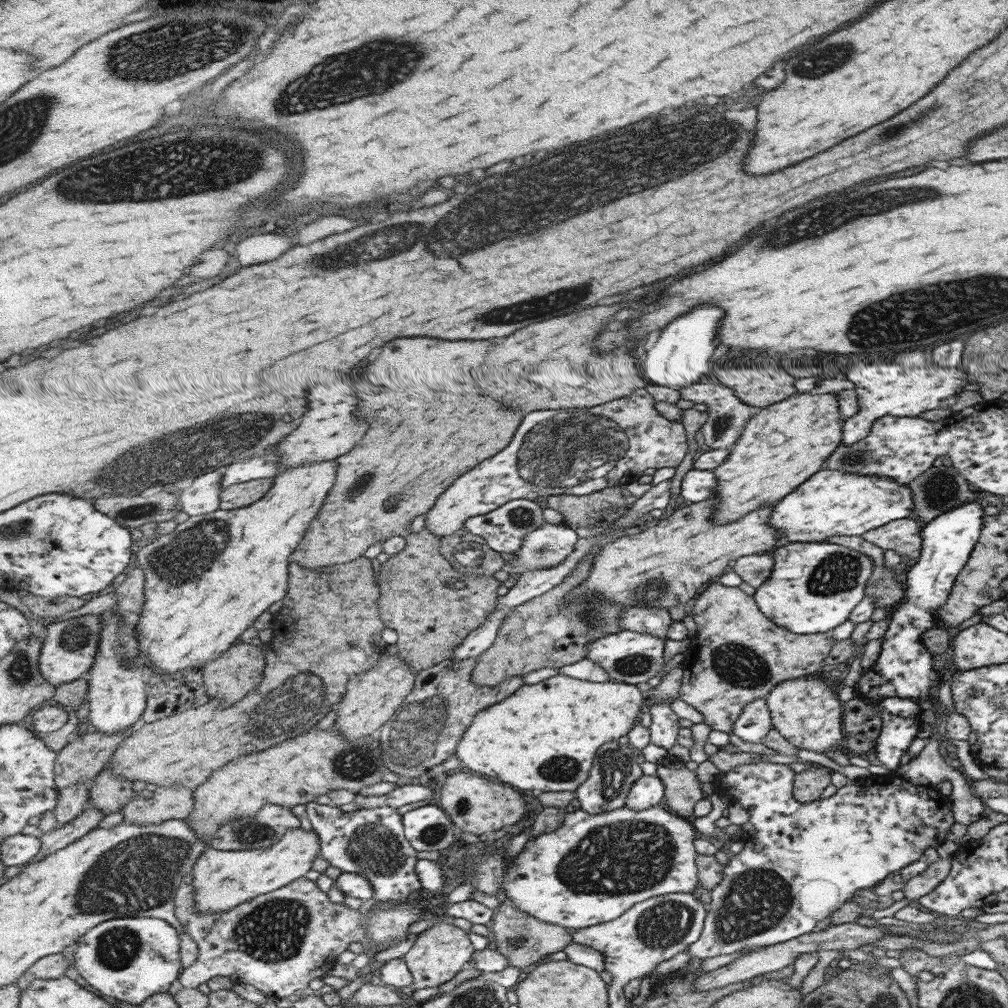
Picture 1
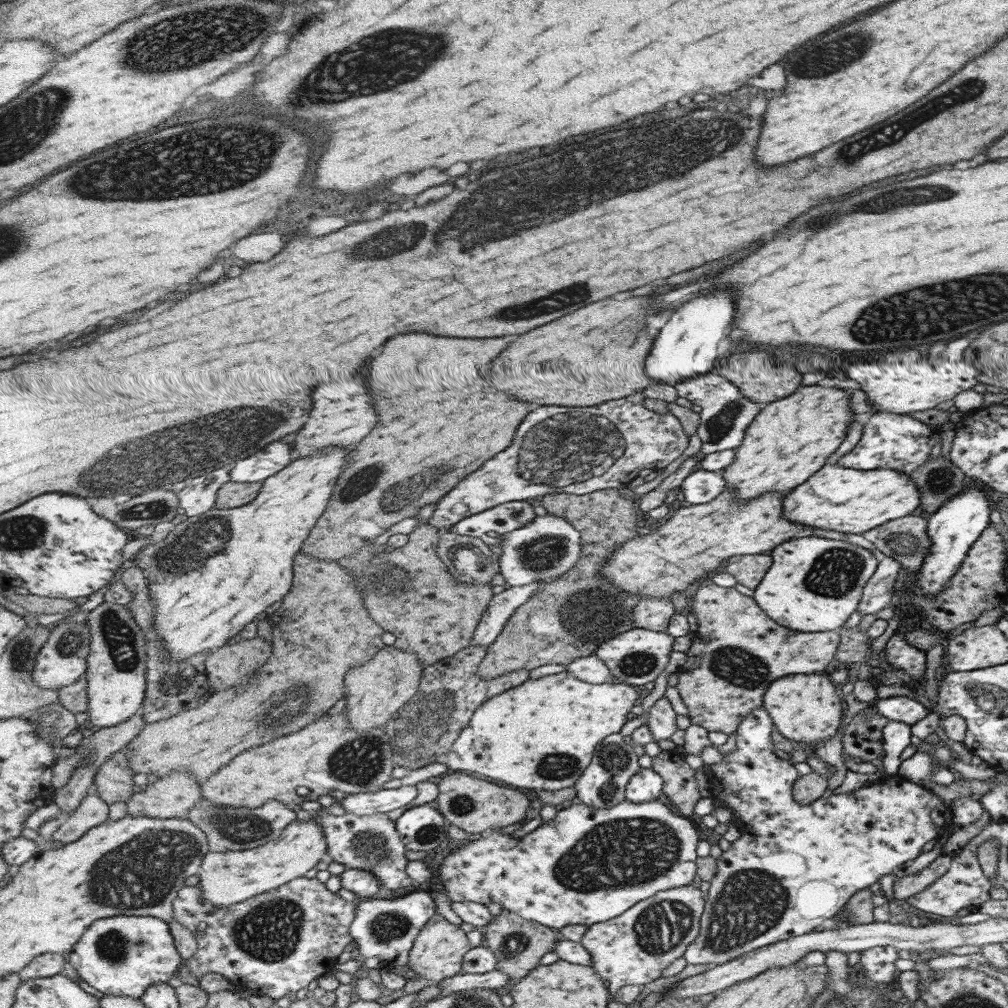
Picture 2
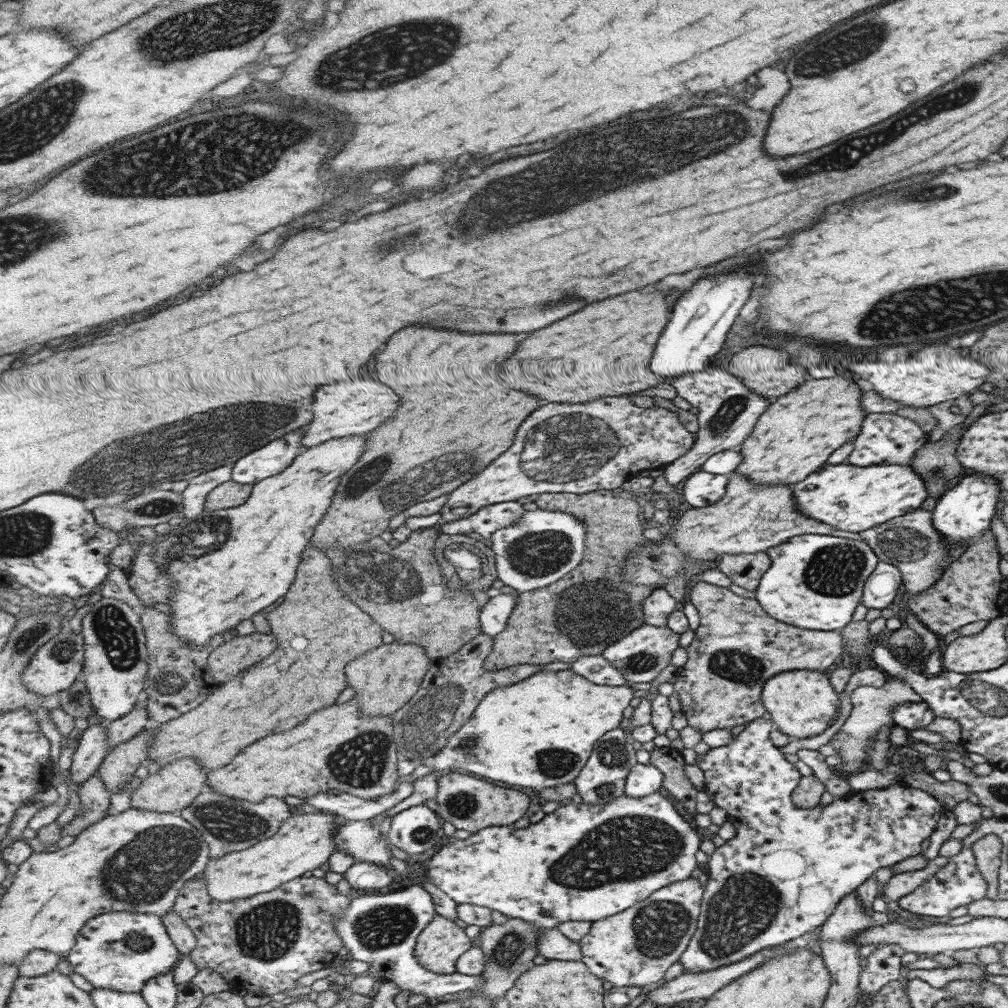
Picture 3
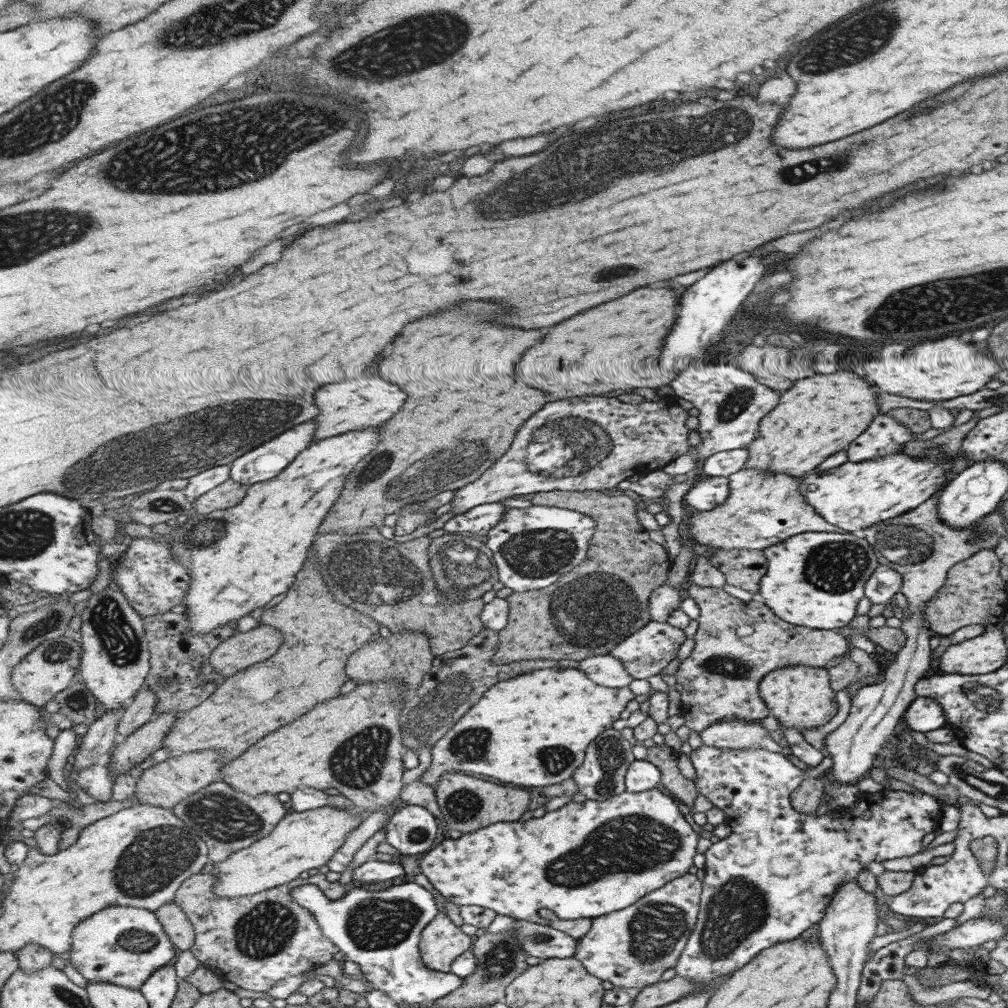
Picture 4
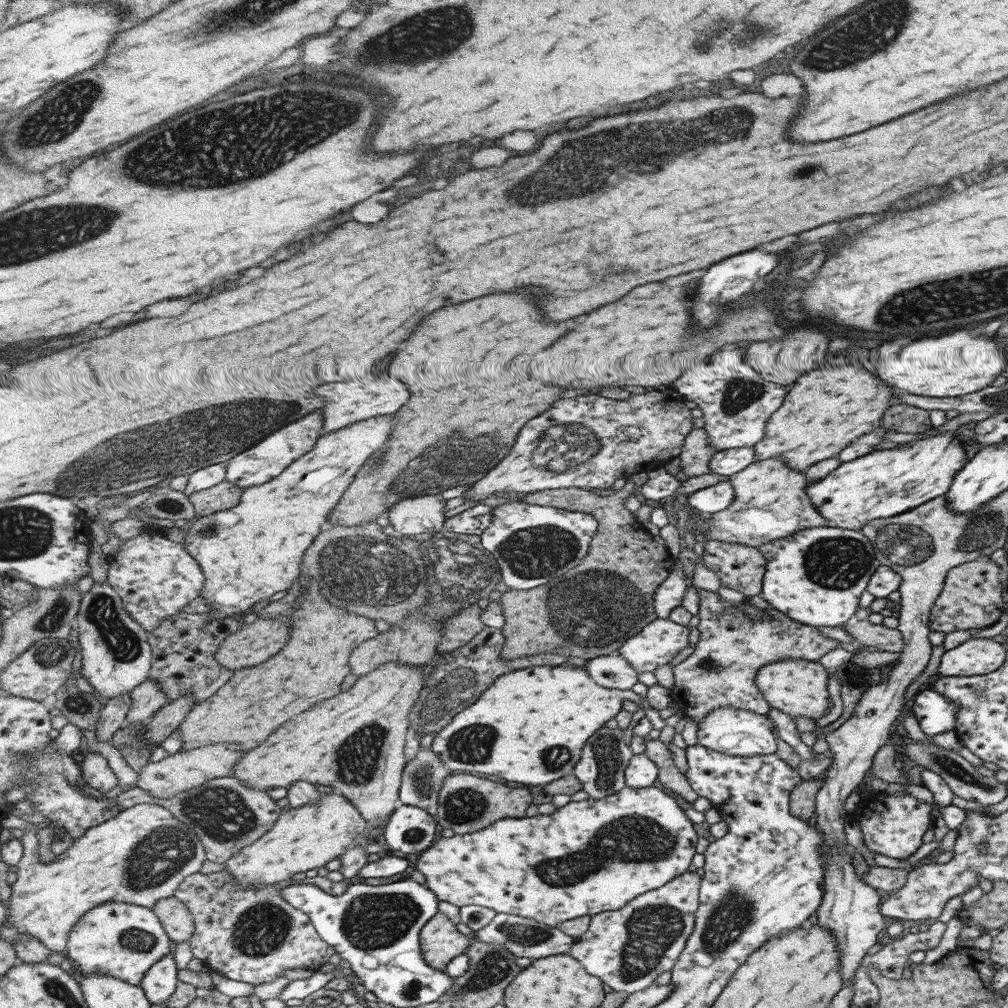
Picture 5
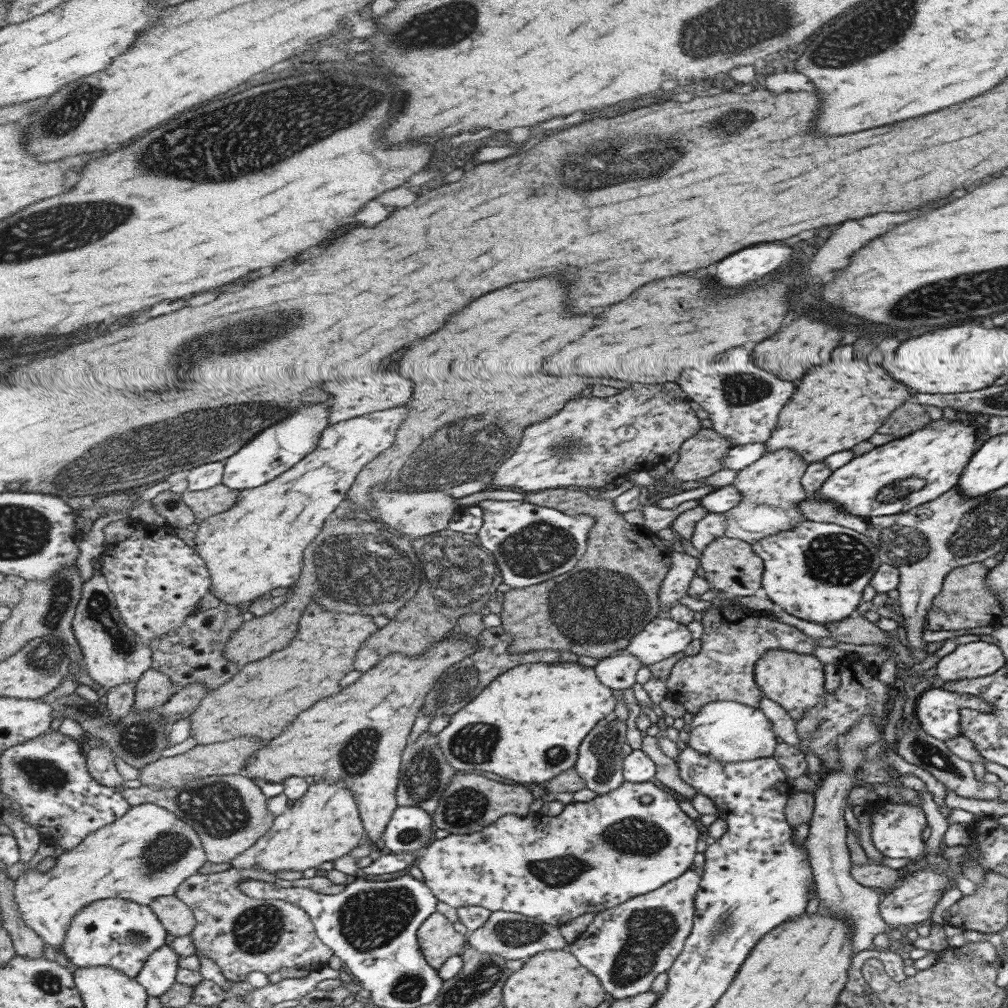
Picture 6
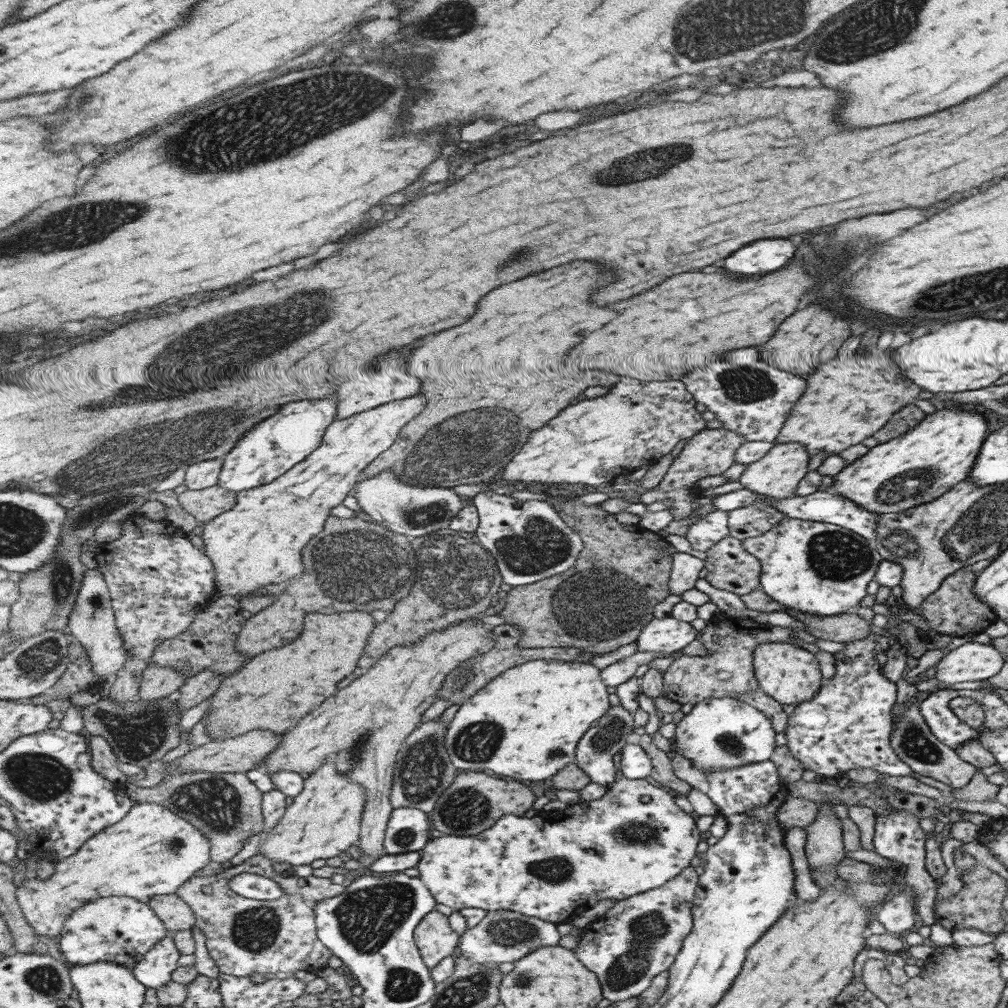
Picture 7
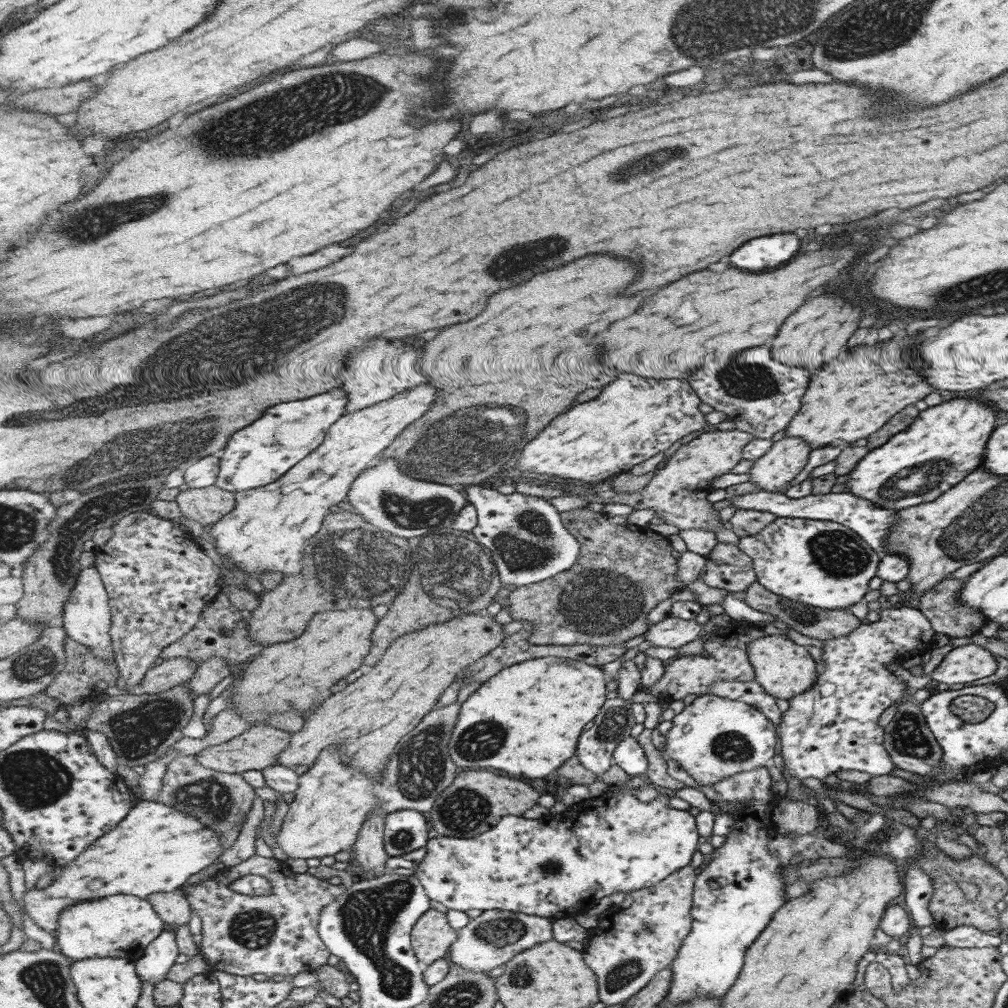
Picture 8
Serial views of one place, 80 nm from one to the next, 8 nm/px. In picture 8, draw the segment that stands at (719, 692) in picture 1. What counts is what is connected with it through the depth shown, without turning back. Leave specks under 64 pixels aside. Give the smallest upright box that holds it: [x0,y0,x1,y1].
[640,620,768,703]

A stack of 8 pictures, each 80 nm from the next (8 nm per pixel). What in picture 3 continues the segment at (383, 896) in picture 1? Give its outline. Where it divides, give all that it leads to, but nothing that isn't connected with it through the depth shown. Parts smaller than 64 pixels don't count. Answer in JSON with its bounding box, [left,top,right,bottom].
[336,816,391,866]

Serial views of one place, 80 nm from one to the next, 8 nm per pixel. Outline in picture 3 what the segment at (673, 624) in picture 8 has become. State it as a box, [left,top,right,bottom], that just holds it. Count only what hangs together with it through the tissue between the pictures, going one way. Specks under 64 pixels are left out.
[603,624,681,683]

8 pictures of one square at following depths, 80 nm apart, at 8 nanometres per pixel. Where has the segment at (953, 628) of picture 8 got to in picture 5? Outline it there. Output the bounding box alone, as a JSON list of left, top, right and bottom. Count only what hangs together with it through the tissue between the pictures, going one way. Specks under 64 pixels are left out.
[929,556,1005,634]

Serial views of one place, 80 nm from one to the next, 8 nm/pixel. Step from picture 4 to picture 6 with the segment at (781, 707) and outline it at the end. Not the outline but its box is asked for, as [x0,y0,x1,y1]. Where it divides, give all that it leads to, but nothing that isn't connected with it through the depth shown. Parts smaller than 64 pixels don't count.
[755,649,824,711]

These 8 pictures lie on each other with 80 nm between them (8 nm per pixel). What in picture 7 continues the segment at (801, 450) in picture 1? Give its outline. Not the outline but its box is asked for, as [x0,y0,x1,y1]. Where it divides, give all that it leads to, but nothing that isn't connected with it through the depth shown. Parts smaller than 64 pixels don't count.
[773,354,921,457]

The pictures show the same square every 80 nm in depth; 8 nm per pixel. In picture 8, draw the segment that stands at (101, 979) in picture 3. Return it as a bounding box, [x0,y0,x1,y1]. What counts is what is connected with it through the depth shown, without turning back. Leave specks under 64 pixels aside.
[55,895,164,963]

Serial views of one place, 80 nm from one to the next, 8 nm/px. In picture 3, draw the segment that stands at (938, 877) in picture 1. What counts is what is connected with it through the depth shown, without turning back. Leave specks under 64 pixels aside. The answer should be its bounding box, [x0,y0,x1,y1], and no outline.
[882,855,948,900]

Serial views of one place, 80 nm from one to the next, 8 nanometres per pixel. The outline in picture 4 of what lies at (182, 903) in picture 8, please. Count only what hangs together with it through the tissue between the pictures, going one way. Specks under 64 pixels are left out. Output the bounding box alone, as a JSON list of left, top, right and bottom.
[156,901,196,951]

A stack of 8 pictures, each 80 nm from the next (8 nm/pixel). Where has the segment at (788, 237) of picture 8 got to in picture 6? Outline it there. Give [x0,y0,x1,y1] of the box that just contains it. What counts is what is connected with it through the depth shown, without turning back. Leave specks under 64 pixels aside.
[715,242,791,288]

